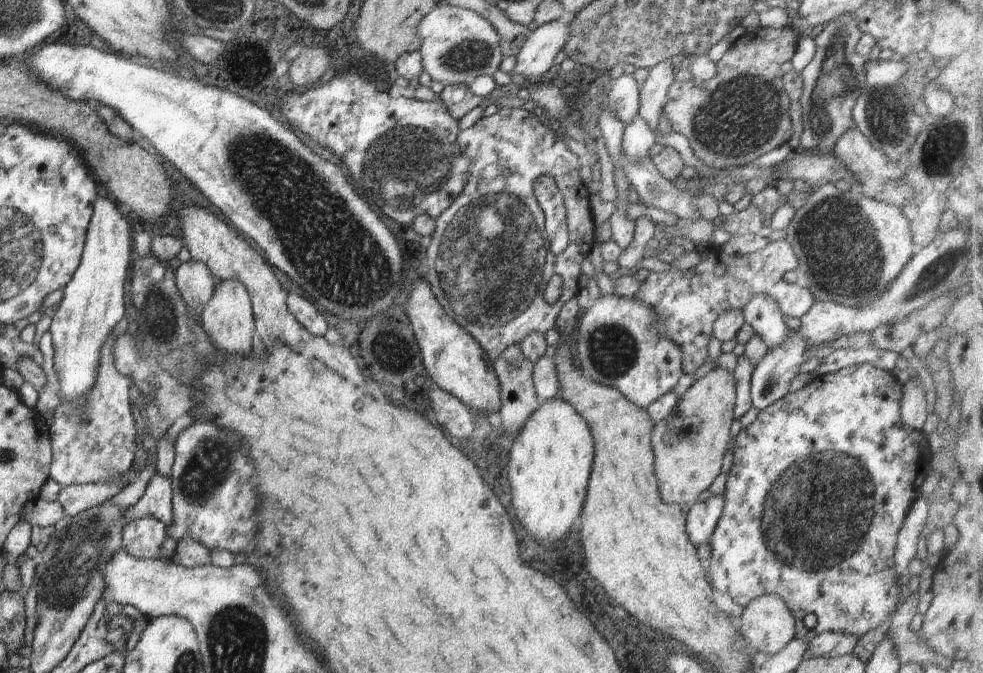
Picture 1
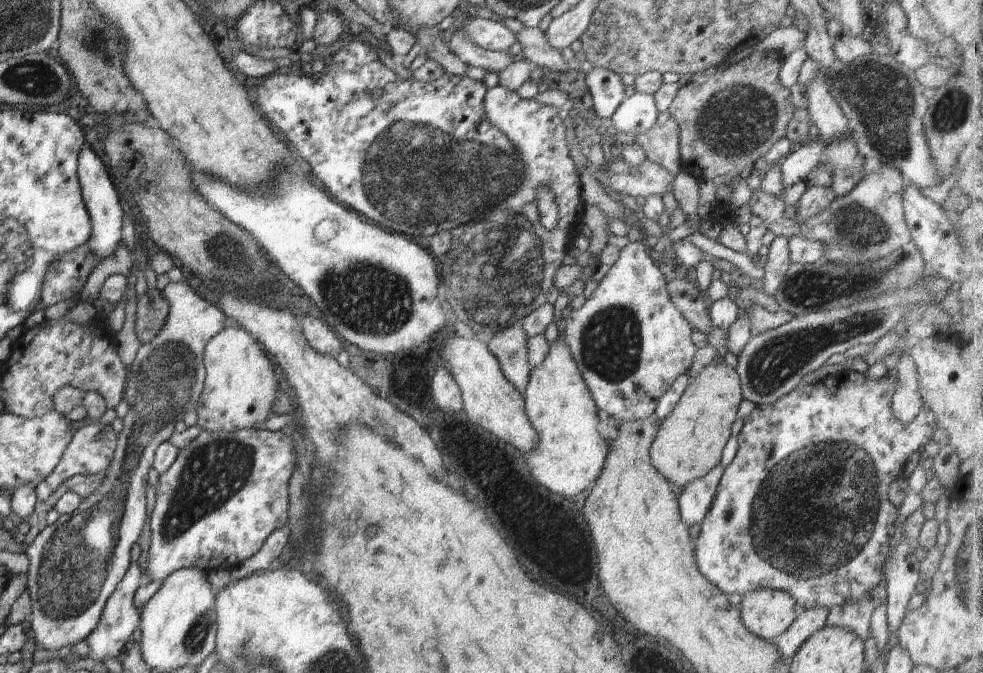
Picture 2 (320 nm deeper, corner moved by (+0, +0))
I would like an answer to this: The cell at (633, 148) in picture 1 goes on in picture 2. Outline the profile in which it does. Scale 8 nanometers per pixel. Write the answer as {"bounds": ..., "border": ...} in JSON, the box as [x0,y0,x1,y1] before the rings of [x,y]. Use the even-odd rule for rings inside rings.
{"bounds":[609,93,659,135],"border":[[[634,93],[626,96],[609,119],[618,131],[639,135],[654,126],[659,113],[653,95]]]}

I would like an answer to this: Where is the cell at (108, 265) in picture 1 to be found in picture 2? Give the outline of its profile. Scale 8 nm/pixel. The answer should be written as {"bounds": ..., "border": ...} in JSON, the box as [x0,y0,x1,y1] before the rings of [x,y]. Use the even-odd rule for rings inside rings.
{"bounds":[78,142,122,262],"border":[[[85,142],[78,155],[78,178],[85,207],[91,218],[92,234],[87,242],[93,253],[99,258],[99,262],[106,257],[111,257],[117,251],[122,241],[122,217],[118,192],[110,180],[106,167],[100,157]]]}

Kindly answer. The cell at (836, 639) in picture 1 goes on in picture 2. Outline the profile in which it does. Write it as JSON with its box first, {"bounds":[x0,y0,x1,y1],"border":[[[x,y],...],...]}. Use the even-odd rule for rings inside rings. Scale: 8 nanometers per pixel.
{"bounds":[826,597,875,641],"border":[[[862,597],[857,601],[840,603],[838,606],[829,608],[826,625],[844,627],[865,641],[872,637],[871,616],[875,608],[871,597]]]}

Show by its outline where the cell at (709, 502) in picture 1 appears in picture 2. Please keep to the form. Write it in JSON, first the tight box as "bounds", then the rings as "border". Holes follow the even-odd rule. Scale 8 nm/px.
{"bounds":[677,465,723,526],"border":[[[716,465],[702,478],[692,479],[683,486],[677,499],[681,518],[688,526],[700,525],[708,514],[723,470],[722,465]]]}

